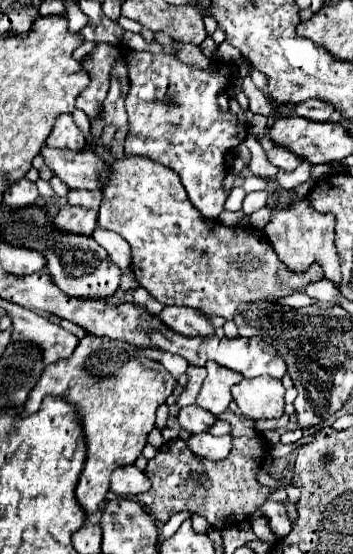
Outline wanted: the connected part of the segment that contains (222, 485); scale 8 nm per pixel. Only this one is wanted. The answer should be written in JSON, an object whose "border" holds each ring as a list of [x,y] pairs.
{"border":[[[224,411],[220,419],[232,423],[232,453],[224,461],[214,463],[194,455],[182,439],[172,439],[170,445],[162,445],[156,457],[148,461],[146,475],[152,481],[148,509],[158,523],[166,523],[174,513],[190,509],[220,531],[246,521],[274,493],[274,489],[260,485],[254,477],[254,469],[260,467],[262,455],[268,451],[266,441],[254,429],[254,421],[232,411]]]}

